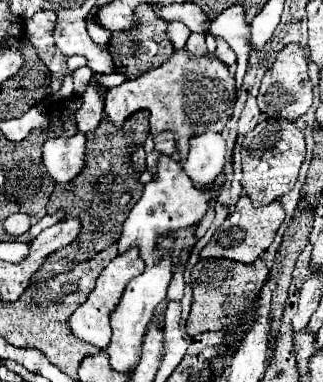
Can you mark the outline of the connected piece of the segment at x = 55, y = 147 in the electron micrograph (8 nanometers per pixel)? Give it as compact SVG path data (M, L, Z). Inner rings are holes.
M45 140L43 164L55 182L69 182L79 174L85 158L85 140Z

